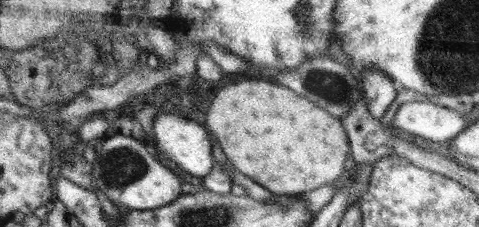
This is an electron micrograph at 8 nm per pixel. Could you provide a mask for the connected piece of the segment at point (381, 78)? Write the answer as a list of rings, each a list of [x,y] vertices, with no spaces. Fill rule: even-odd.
[[[366,69],[358,77],[362,83],[362,99],[366,101],[366,109],[373,118],[378,120],[396,98],[394,81],[376,69]]]

